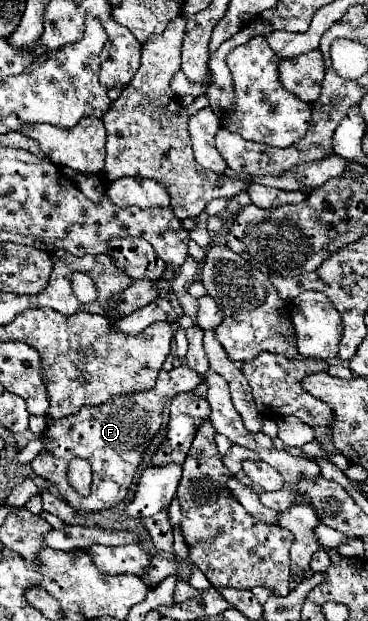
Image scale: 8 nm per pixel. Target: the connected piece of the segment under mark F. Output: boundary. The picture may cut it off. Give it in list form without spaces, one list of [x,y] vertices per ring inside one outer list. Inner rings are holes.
[[[178,366],[170,372],[162,370],[156,386],[150,390],[142,390],[138,394],[122,394],[122,398],[110,398],[110,402],[102,402],[102,406],[82,406],[78,414],[54,420],[46,432],[46,446],[30,462],[34,474],[56,486],[60,496],[68,502],[68,506],[72,506],[76,514],[114,508],[118,502],[126,500],[130,484],[134,482],[134,476],[142,464],[144,452],[152,436],[162,426],[162,410],[166,406],[166,400],[174,398],[176,394],[194,390],[194,386],[198,386],[200,382],[200,376],[188,366]],[[74,458],[84,458],[92,466],[94,480],[92,494],[88,498],[78,496],[66,480],[68,462]]]

